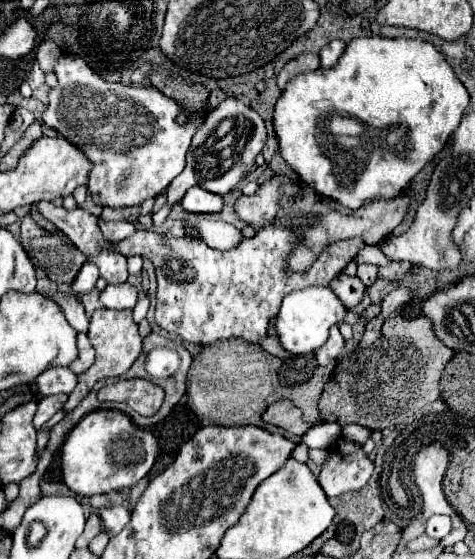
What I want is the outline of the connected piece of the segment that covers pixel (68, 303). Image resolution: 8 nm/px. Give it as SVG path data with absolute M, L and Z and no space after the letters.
M46 292L46 296L50 296L52 300L58 300L58 304L62 306L68 322L70 322L74 328L78 328L78 332L88 332L90 320L88 320L88 316L86 316L86 312L84 312L84 306L82 306L76 298L64 296L64 294L60 294L60 292Z

